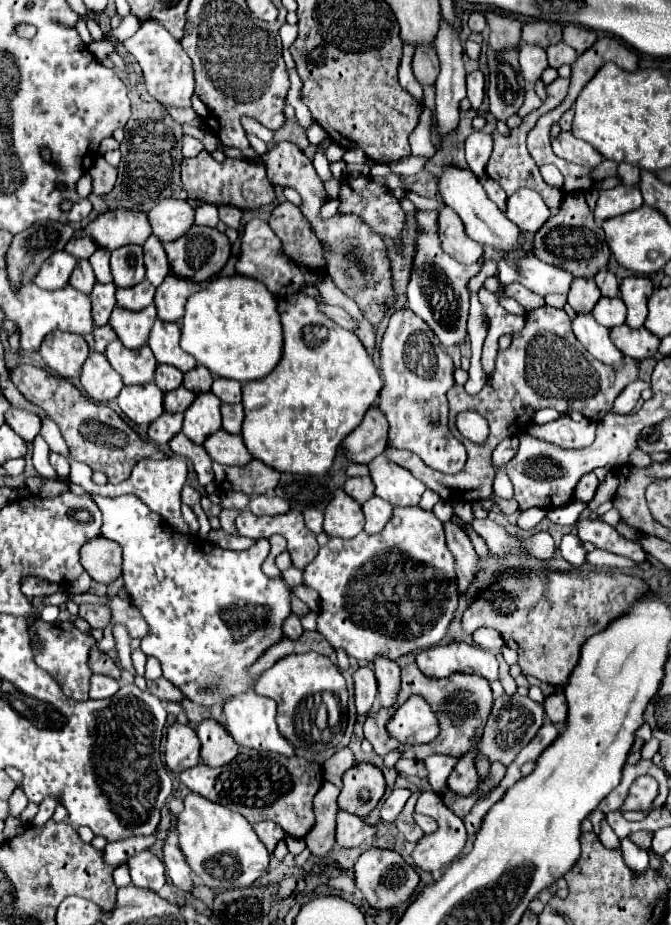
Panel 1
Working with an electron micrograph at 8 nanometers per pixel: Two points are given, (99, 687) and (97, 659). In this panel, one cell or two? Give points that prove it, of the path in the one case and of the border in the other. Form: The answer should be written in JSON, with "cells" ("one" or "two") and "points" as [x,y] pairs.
{"cells":"two","points":[[93,673],[105,674],[106,676],[111,676],[112,678],[115,678],[116,680],[120,681]]}

